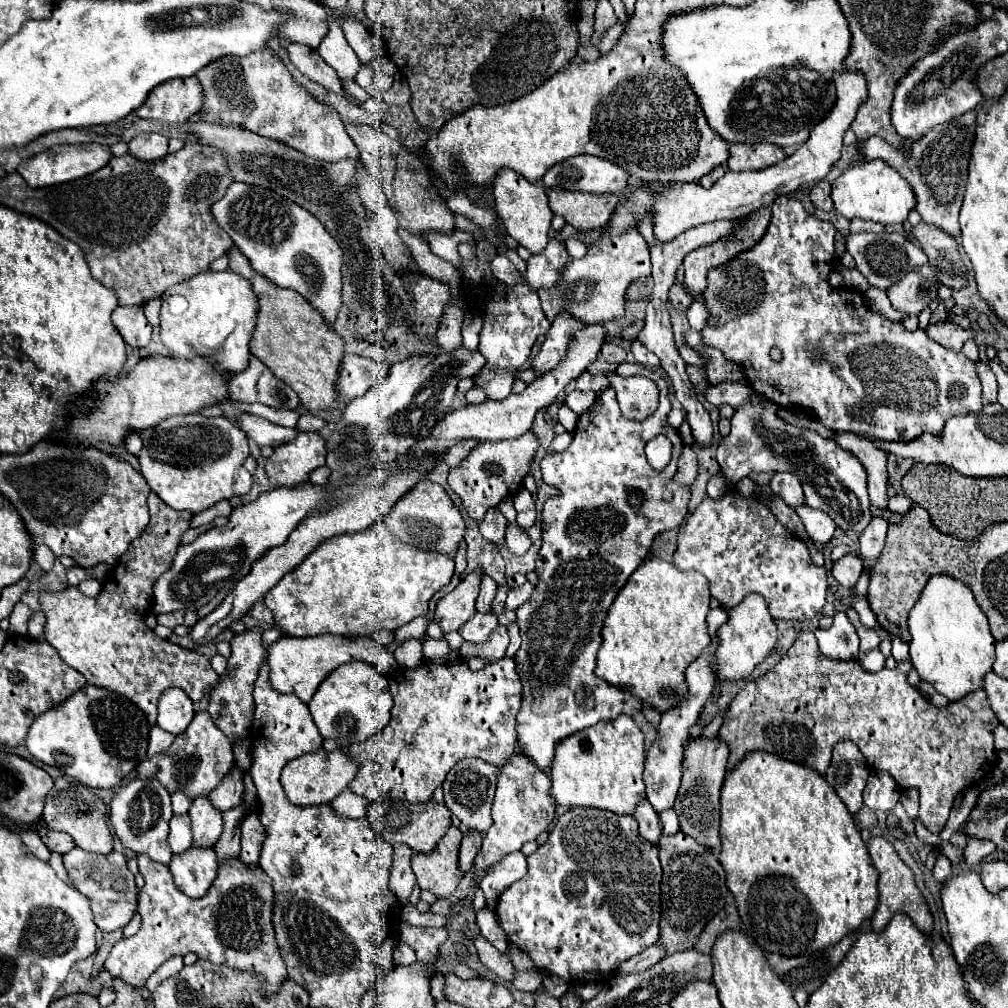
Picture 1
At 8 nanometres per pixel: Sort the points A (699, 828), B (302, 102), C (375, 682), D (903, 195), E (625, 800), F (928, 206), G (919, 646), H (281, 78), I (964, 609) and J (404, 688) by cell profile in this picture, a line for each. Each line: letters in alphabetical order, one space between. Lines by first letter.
A
B H
C
D
E
F
G I
J

